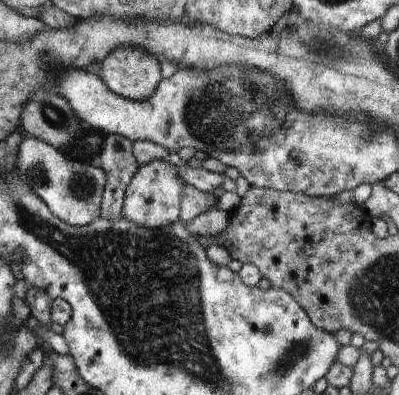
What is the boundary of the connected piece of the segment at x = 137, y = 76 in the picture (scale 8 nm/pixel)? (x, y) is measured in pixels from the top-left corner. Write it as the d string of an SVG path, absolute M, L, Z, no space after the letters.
M137 45L115 47L115 50L97 65L97 74L111 91L135 101L149 100L161 82L161 69L159 69L157 57L145 51L145 47L137 47Z

